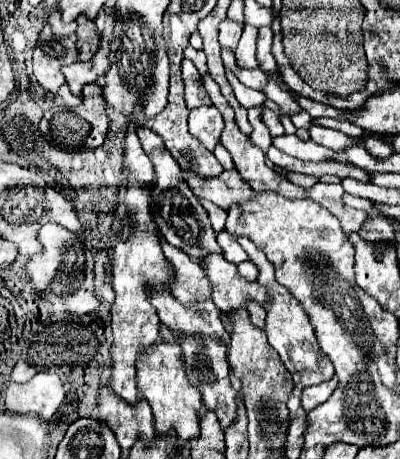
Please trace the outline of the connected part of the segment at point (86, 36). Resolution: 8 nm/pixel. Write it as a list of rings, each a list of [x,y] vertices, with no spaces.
[[[79,17],[77,19],[79,27],[77,27],[77,49],[79,49],[79,59],[87,61],[91,59],[101,43],[101,35],[97,33],[97,27],[93,21],[89,21],[87,17]]]

